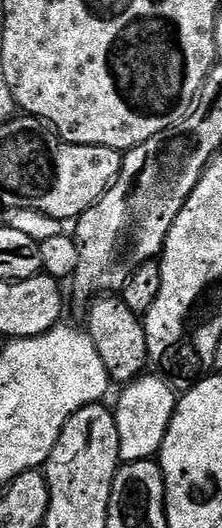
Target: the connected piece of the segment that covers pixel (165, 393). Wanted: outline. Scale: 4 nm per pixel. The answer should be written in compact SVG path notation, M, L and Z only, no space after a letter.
M144 374L126 385L120 391L123 393L119 396L119 405L114 405L120 461L137 462L158 457L159 448L165 442L169 422L175 413L177 392L170 388L172 385L162 375L151 375Z

